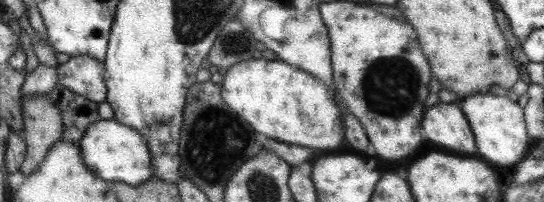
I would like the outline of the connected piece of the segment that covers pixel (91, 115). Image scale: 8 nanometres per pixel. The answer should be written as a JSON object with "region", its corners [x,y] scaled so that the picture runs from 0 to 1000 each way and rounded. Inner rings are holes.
{"region":[[[103,421],[88,460],[70,470],[88,480],[90,500],[108,545],[116,624],[110,683],[114,693],[143,708],[158,629],[182,589],[175,505],[110,421]]]}

